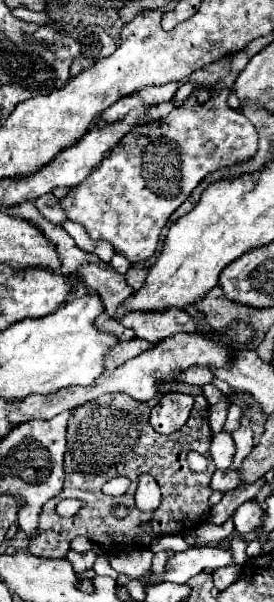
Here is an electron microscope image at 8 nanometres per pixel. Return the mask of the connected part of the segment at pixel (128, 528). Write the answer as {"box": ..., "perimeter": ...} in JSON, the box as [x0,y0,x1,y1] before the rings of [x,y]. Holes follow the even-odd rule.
{"box":[28,381,216,559],"perimeter":[[[174,381],[174,385],[176,391],[190,393],[196,399],[196,403],[188,423],[172,435],[156,433],[148,421],[150,409],[156,405],[156,399],[134,401],[132,397],[126,397],[126,393],[110,393],[98,397],[96,401],[80,405],[78,409],[72,411],[66,431],[68,451],[64,455],[64,475],[66,475],[64,489],[58,497],[48,501],[40,513],[38,535],[30,539],[28,545],[32,555],[62,559],[70,549],[70,541],[78,535],[104,547],[108,555],[116,555],[136,547],[148,547],[158,535],[170,535],[176,531],[188,533],[208,519],[208,499],[212,495],[210,479],[216,469],[210,455],[210,441],[212,441],[212,429],[208,425],[210,405],[202,395],[202,387],[190,387],[178,381]],[[190,451],[198,451],[208,459],[208,467],[202,473],[196,473],[188,467],[186,457]],[[144,473],[152,475],[162,491],[162,503],[152,513],[142,513],[134,505],[134,491],[138,485],[138,477]],[[116,475],[126,475],[132,481],[130,491],[122,497],[108,497],[102,493],[102,485]],[[62,497],[82,501],[80,511],[70,519],[64,519],[56,513],[56,503]],[[116,505],[124,505],[128,509],[128,515],[124,519],[118,519],[114,515]]]}

